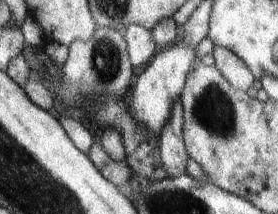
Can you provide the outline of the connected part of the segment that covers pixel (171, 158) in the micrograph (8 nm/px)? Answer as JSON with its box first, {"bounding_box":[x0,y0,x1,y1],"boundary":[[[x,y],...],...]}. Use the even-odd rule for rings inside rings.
{"bounding_box":[159,101,190,177],"boundary":[[[181,101],[176,102],[172,118],[159,136],[162,167],[169,177],[178,177],[187,172],[190,159],[184,141],[184,108]]]}

